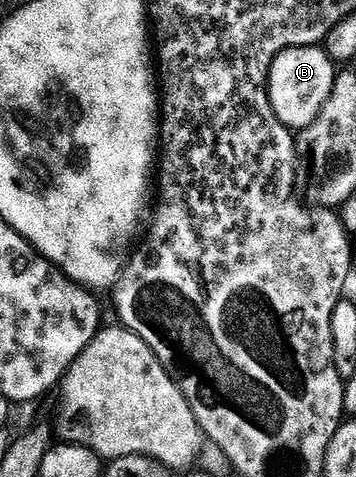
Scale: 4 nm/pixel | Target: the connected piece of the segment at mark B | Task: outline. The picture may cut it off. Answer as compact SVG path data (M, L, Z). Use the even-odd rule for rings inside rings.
M317 46L290 47L273 60L268 76L268 94L278 120L293 132L318 120L336 83L338 66L327 49Z

